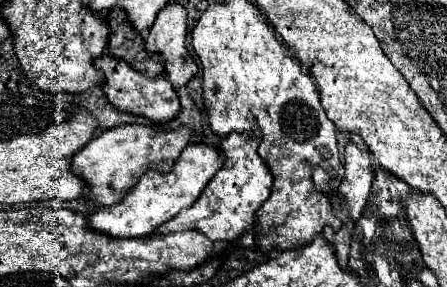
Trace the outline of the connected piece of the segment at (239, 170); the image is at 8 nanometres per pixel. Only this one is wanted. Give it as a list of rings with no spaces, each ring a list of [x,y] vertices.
[[[258,125],[252,129],[252,133],[230,133],[222,141],[226,161],[222,169],[204,187],[198,201],[190,209],[182,209],[170,223],[154,229],[154,233],[196,229],[196,231],[202,231],[212,241],[232,241],[244,231],[252,229],[256,223],[254,221],[256,211],[262,205],[262,201],[266,201],[266,197],[270,195],[272,183],[274,183],[272,171],[268,169],[266,161],[256,153],[256,143],[254,143],[256,139],[260,139]]]

